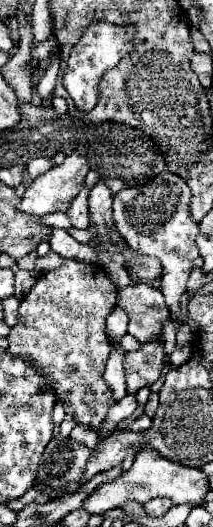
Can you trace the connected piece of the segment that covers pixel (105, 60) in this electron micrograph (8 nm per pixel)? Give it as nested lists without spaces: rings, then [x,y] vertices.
[[[99,21],[99,23],[93,23],[87,27],[83,37],[71,51],[71,57],[67,61],[67,71],[63,77],[63,85],[65,85],[67,93],[71,95],[71,99],[75,101],[77,109],[91,111],[95,107],[99,79],[109,69],[113,69],[125,53],[129,53],[133,49],[133,35],[135,35],[133,27],[119,27],[119,25],[111,25],[107,21]]]

